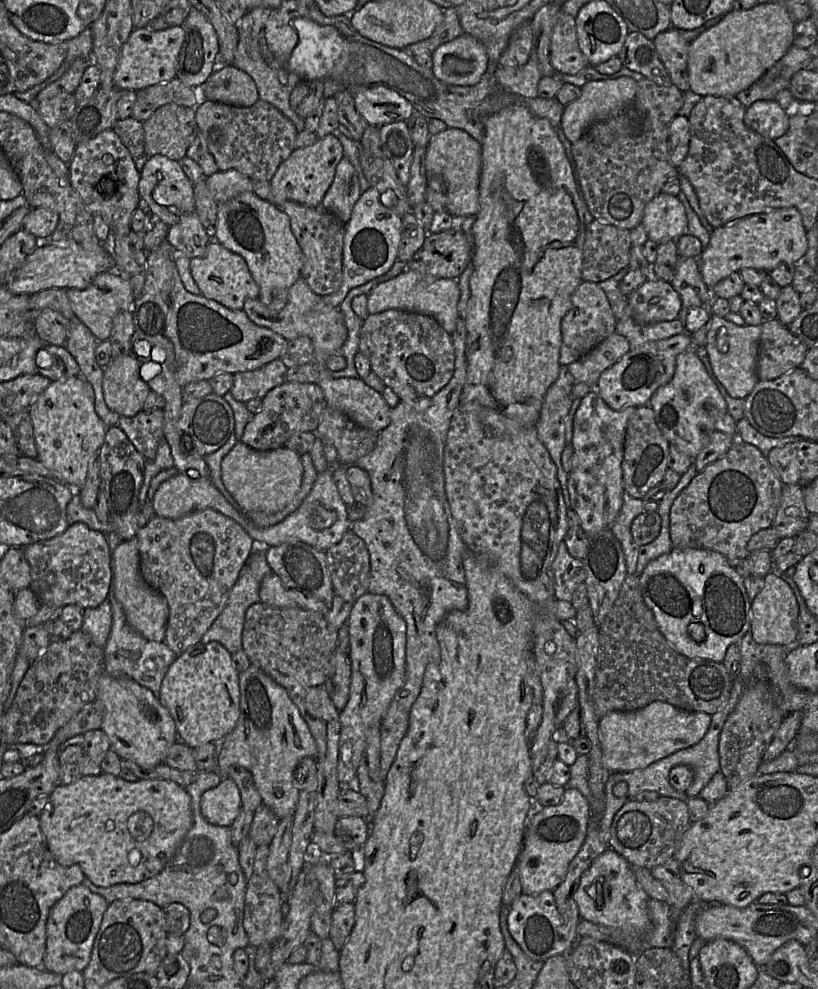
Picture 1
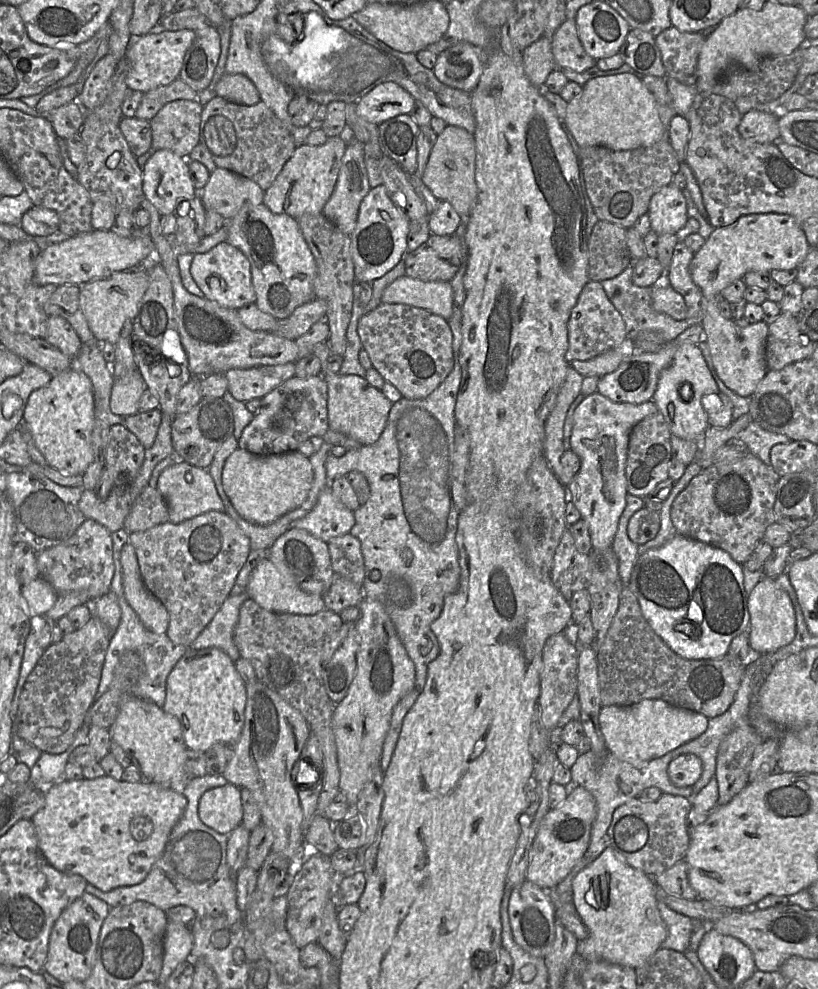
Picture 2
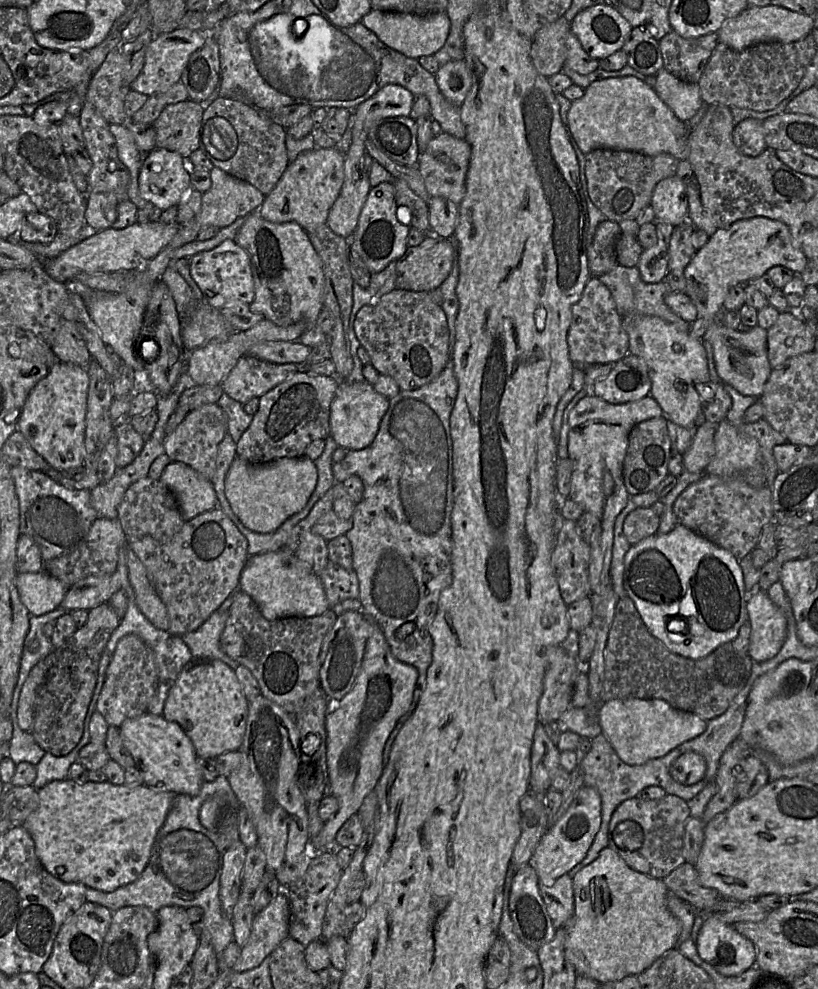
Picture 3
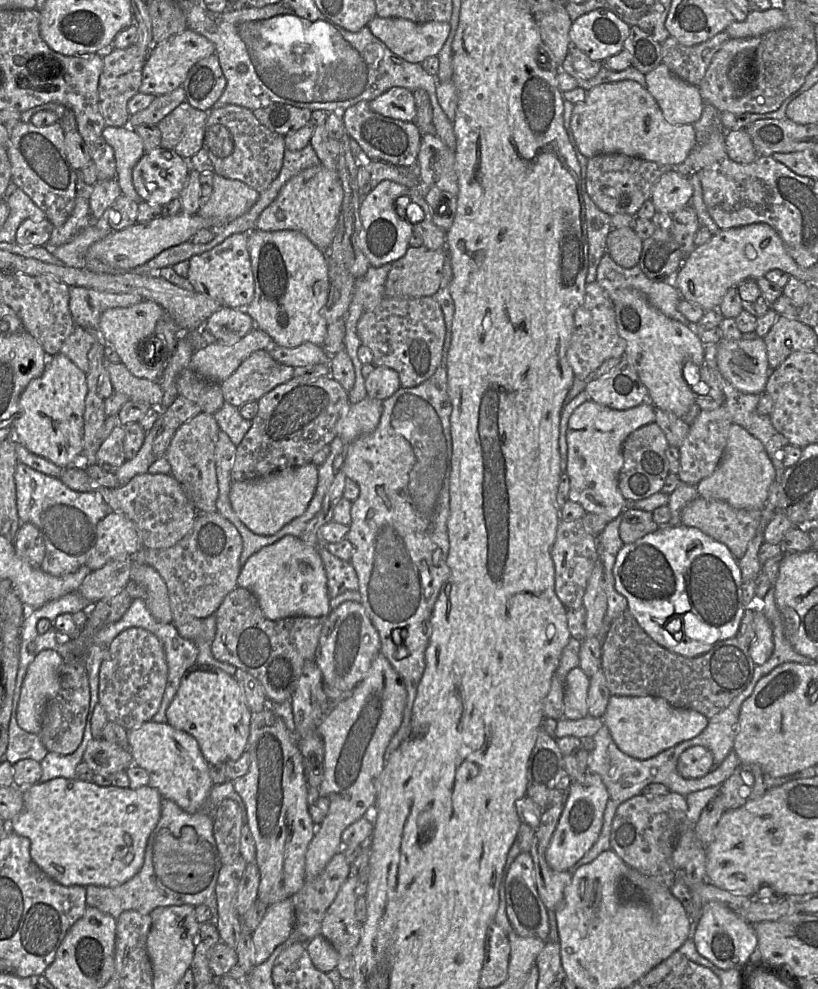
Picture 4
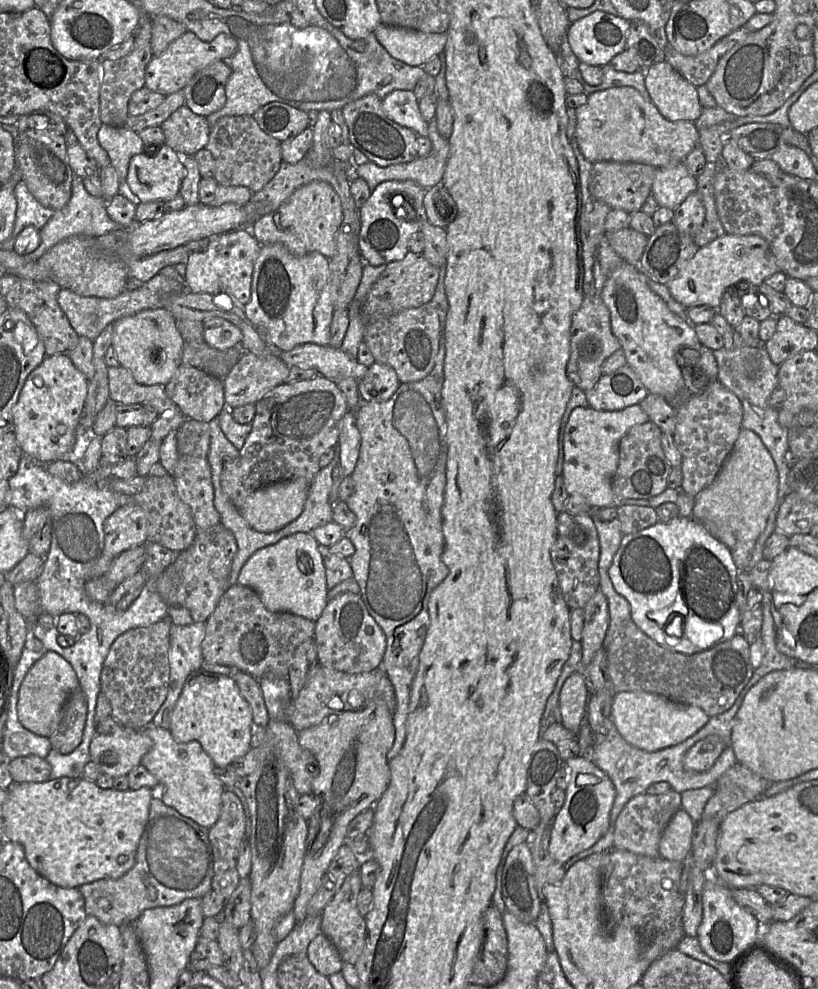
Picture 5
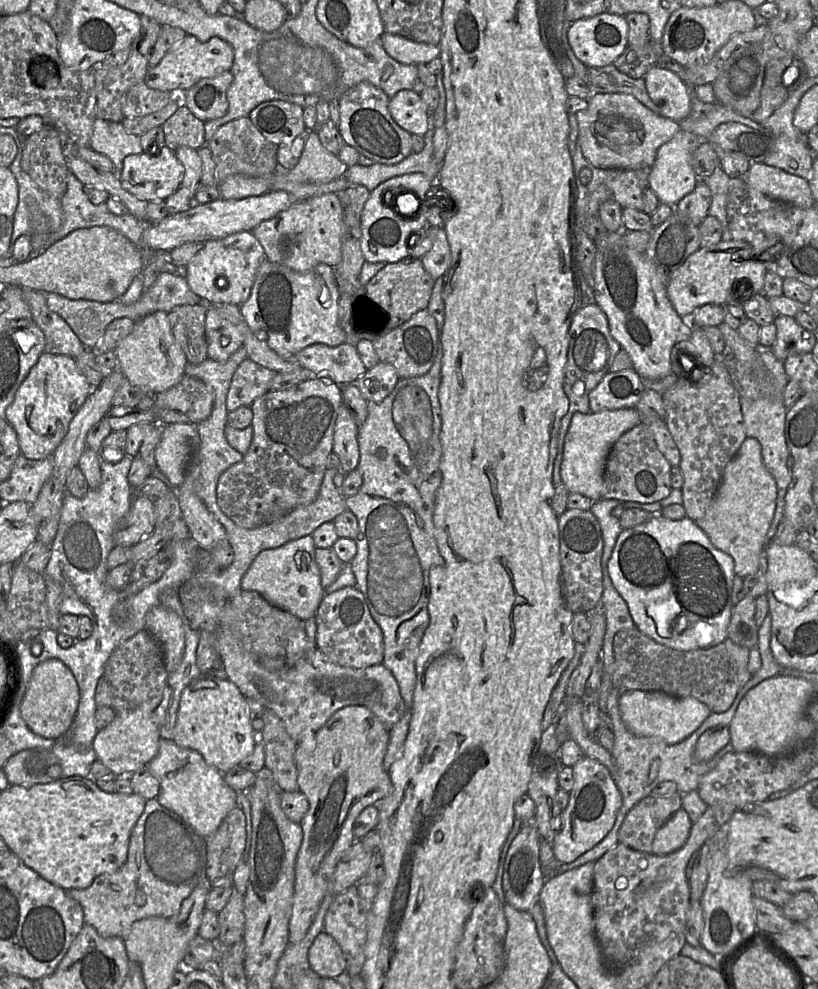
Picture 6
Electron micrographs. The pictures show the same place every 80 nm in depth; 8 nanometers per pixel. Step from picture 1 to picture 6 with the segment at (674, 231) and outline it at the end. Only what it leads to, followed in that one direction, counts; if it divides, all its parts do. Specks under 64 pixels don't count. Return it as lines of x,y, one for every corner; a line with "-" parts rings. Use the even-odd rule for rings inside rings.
681,129
671,140
661,145
654,164
648,169
648,187
658,197
659,202
675,206
683,197
691,193
699,181
692,165
692,155
696,148
705,141
692,132

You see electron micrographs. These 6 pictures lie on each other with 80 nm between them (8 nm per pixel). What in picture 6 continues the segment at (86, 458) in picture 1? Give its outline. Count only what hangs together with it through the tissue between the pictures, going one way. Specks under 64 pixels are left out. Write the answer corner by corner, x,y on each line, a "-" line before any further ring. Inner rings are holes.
44,351
6,409
7,421
16,431
21,454
33,460
52,456
92,390
74,358

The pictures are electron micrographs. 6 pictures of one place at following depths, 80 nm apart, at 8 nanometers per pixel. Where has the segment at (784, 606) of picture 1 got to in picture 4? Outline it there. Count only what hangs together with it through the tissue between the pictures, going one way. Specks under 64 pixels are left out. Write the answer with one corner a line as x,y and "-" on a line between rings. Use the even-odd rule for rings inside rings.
753,597
748,608
755,610
755,639
749,646
749,654
756,666
764,664
772,655
774,650
773,629
763,614
763,599

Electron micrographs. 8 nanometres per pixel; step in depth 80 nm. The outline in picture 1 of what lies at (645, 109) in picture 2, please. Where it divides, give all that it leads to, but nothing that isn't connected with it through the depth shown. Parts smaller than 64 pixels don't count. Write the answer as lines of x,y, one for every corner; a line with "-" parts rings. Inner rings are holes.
628,76
615,79
592,80
581,87
580,96
564,107
560,129
574,143
595,122
612,117
631,105
637,90
637,81

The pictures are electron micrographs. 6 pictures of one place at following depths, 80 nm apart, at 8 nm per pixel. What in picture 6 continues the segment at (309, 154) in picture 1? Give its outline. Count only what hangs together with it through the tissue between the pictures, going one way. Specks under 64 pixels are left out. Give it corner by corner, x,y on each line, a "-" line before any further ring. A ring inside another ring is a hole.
327,193
297,201
273,218
261,222
252,234
259,241
270,262
296,272
308,272
318,264
336,267
342,260
343,206
341,197

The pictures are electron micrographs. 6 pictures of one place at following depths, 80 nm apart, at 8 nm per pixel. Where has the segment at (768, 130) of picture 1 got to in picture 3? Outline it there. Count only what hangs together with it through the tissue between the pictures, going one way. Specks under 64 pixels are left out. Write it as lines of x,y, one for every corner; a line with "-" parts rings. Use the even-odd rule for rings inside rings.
748,118
736,124
732,139
738,151
745,156
757,157
767,149
762,120

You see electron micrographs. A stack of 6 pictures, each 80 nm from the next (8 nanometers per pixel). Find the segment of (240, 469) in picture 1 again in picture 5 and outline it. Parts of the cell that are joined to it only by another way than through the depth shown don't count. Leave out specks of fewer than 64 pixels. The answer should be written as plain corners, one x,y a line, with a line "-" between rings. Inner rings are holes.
301,477
263,486
248,495
238,511
254,530
262,533
276,532
301,515
310,485

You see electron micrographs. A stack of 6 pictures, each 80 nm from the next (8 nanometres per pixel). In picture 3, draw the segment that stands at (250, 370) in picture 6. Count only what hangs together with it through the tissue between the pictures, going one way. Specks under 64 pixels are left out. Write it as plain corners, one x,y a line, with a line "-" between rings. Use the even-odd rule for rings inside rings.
245,355
220,385
224,394
245,404
252,398
260,398
299,370
300,366
293,363
276,364

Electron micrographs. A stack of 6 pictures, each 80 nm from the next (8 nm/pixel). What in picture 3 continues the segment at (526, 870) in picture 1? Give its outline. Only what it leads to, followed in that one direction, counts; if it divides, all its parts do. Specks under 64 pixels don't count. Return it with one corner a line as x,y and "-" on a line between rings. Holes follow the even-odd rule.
582,786
574,796
563,816
548,828
531,856
529,864
534,868
539,882
552,885
553,882
580,863
592,845
601,823
601,797
598,791

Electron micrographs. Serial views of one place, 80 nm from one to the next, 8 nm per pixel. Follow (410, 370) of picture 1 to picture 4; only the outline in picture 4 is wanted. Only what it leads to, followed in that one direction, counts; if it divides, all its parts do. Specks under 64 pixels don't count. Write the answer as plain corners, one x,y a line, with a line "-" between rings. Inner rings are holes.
432,296
383,297
373,310
363,313
356,329
361,344
372,352
372,364
395,370
403,388
411,388
427,380
441,362
446,328
442,310

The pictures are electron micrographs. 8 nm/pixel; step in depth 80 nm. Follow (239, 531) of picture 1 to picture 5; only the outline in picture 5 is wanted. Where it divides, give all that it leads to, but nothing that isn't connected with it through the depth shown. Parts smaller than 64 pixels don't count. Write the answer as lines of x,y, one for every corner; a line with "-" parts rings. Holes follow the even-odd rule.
221,523
199,531
192,544
181,551
159,576
156,590
168,607
180,605
189,611
193,623
205,623
229,589
229,575
236,552
233,533

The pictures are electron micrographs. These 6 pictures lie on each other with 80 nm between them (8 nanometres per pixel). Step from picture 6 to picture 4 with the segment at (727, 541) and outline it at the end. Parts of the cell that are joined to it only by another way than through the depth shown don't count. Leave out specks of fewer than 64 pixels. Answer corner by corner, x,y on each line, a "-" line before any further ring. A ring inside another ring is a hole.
732,423
727,444
715,471
697,485
699,497
720,500
737,509
762,509
775,478
775,468
760,440

